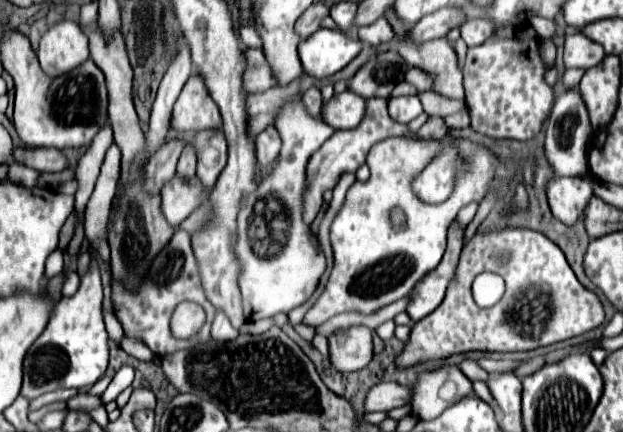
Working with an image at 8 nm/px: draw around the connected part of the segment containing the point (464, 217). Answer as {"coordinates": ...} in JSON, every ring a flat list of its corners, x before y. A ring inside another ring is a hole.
{"coordinates":[[470,203,468,207,464,207,464,209,458,213,456,223,458,223,460,229,466,229,466,227,472,223,472,219,474,219,474,215,476,215,476,209,478,209,478,203]]}

